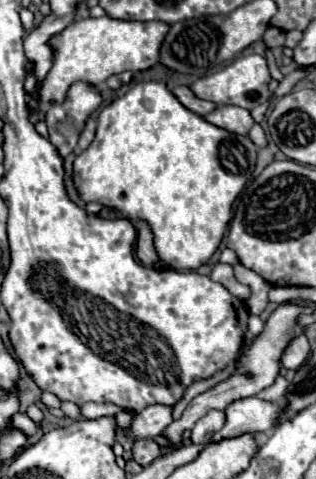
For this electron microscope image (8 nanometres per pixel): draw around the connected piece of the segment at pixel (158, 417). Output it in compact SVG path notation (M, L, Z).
M151 405L151 407L135 413L131 427L125 431L125 435L133 437L135 441L151 439L151 437L159 435L173 421L171 411L173 411L173 407L167 407L167 405Z

